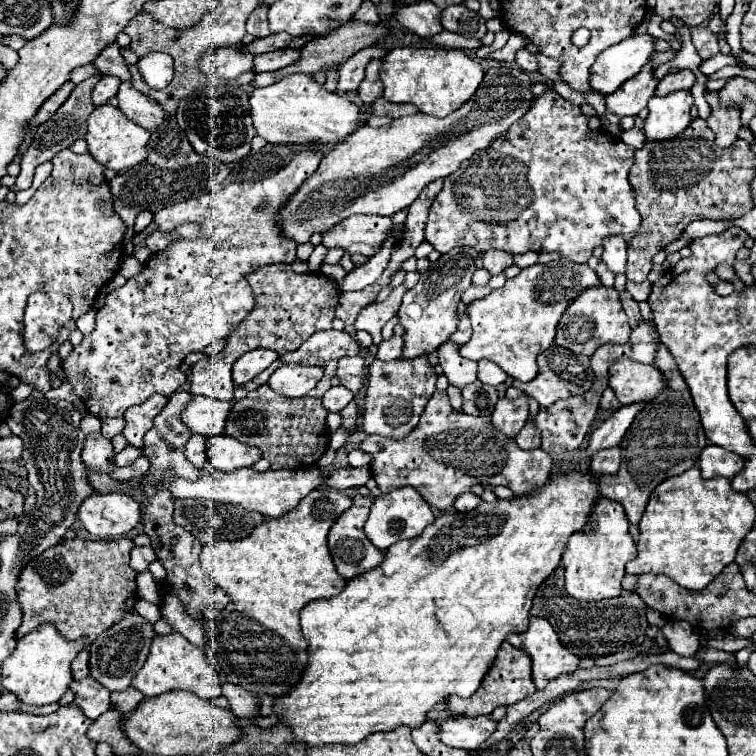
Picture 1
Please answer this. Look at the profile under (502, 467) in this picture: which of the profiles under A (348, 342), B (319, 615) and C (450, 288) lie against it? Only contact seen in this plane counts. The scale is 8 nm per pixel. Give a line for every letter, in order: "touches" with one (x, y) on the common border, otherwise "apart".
A: apart
B: touches (536, 489)
C: apart

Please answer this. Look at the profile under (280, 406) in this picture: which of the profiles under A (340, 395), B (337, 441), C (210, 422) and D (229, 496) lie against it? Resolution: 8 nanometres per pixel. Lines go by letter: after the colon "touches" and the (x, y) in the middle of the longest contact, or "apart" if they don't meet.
A: touches (324, 406)
B: touches (329, 440)
C: touches (228, 417)
D: touches (292, 469)

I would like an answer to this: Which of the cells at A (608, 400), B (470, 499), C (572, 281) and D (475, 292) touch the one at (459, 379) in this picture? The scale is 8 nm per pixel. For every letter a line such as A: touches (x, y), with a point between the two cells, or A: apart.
A: apart
B: apart
C: touches (465, 357)
D: apart

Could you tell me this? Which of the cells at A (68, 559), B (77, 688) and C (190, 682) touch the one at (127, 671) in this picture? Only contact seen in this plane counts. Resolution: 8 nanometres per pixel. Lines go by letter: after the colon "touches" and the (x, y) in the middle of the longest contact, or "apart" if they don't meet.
A: touches (109, 627)
B: touches (100, 683)
C: touches (144, 661)

